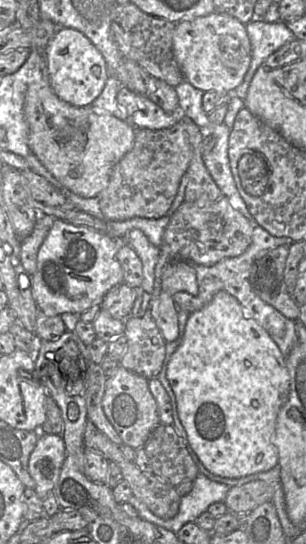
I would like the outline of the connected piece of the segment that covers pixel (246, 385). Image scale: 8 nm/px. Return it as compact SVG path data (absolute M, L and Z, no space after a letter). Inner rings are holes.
M219 291L205 307L190 314L182 343L169 361L167 379L175 394L179 419L188 441L209 472L237 479L277 466L276 421L290 391L286 358L267 331L247 315L234 296Z

